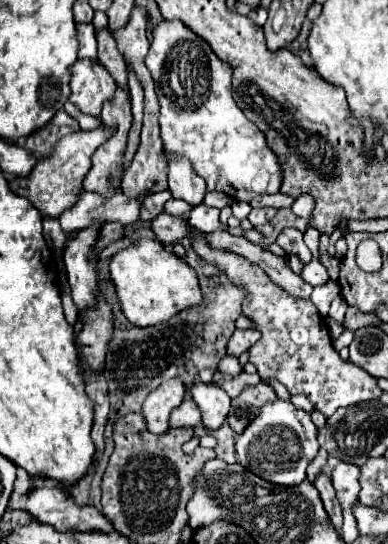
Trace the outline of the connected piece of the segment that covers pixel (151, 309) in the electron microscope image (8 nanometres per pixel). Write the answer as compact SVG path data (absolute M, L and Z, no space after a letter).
M136 240L134 246L120 250L110 260L110 274L116 284L124 316L134 326L154 326L170 320L174 314L202 302L198 276L184 258L168 252L158 240Z

